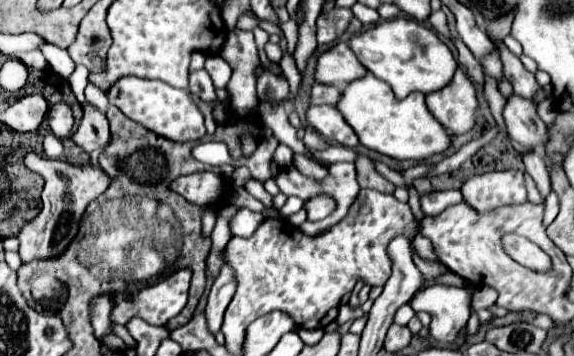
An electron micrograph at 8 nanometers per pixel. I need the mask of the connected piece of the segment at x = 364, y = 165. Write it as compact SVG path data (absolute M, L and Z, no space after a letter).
M359 156L359 158L355 160L355 168L357 168L357 180L359 180L359 186L361 186L361 188L377 188L379 192L393 194L395 186L393 186L391 182L387 182L387 180L375 170L373 160L369 160L367 156Z

